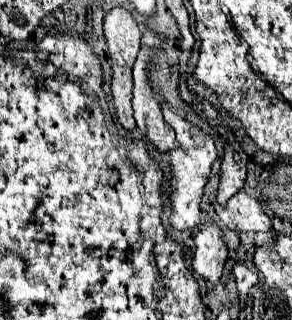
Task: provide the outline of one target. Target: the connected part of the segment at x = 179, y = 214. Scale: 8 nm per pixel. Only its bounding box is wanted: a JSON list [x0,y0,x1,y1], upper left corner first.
[161,102,217,230]

